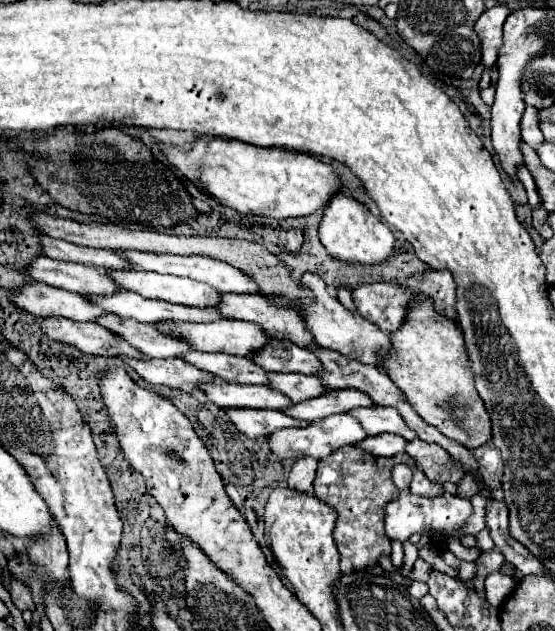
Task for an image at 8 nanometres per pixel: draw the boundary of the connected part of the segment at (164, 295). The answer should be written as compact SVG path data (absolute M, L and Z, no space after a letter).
M103 270L115 284L119 284L121 290L137 292L145 298L165 300L171 304L183 304L183 306L215 306L219 302L219 292L211 288L205 282L197 282L191 278L179 278L179 276L167 276L167 274L155 274L155 272L139 272L139 270Z

